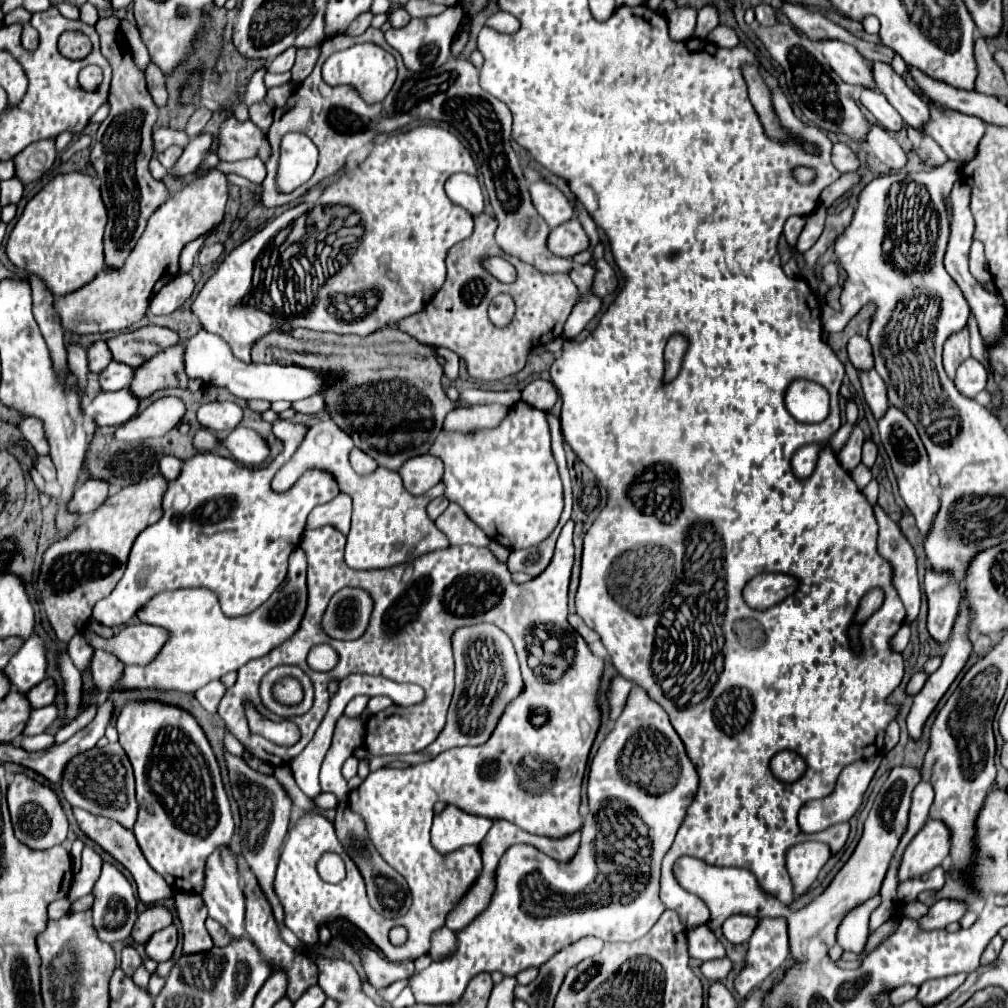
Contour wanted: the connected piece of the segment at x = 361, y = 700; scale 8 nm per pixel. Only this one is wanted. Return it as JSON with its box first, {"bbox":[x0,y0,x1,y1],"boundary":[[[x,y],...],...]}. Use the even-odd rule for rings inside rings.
{"bbox":[343,696,369,718],"boundary":[[[355,696],[355,698],[347,704],[343,716],[347,716],[347,718],[361,718],[367,700],[369,700],[369,696]]]}

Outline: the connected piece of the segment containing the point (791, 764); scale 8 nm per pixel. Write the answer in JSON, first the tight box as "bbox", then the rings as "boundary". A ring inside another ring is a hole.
{"bbox":[771,750,805,782],"boundary":[[[783,750],[783,752],[773,756],[771,772],[775,774],[775,778],[779,778],[783,782],[785,780],[797,780],[797,776],[801,776],[805,772],[805,764],[797,752]]]}

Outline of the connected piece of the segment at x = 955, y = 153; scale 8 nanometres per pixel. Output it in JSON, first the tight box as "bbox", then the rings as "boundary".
{"bbox":[921,104,985,164],"boundary":[[[931,104],[931,116],[927,124],[923,124],[921,132],[931,136],[949,156],[949,160],[963,164],[973,158],[975,148],[985,132],[985,124],[977,116],[967,116],[953,112],[951,108]]]}

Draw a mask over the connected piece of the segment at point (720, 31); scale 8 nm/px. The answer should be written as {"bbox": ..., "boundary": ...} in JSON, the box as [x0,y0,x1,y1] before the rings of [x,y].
{"bbox":[707,26,739,48],"boundary":[[[717,26],[717,28],[713,28],[707,34],[707,40],[713,42],[713,44],[717,44],[717,46],[721,46],[721,48],[733,48],[733,46],[739,44],[739,38],[737,38],[735,30],[729,28],[729,26]]]}

